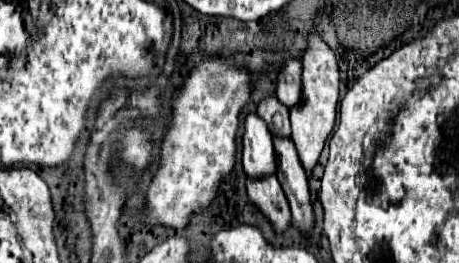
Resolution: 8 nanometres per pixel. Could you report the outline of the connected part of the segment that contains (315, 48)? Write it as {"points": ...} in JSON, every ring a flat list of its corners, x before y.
{"points":[[312,35,308,41,308,49,302,57,304,65,304,99,300,105,292,107,290,111,290,123,292,123,292,141,296,145,300,163,306,171,306,177,312,179,312,169,318,163,318,157,324,149,324,143,334,127,336,117,336,105,338,105,338,65,332,49,318,37]]}

